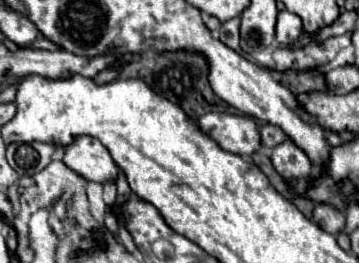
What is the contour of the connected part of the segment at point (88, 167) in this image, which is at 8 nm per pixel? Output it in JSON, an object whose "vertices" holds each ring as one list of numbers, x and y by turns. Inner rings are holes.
{"vertices":[[80,135,74,137,74,141,70,145,64,145,62,149,64,149,62,159,64,165,74,173,82,175,84,179,98,183,116,179,118,167,98,139,90,135]]}

